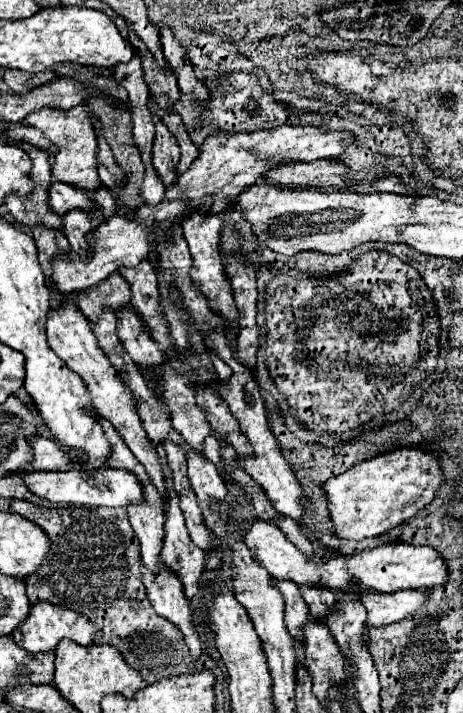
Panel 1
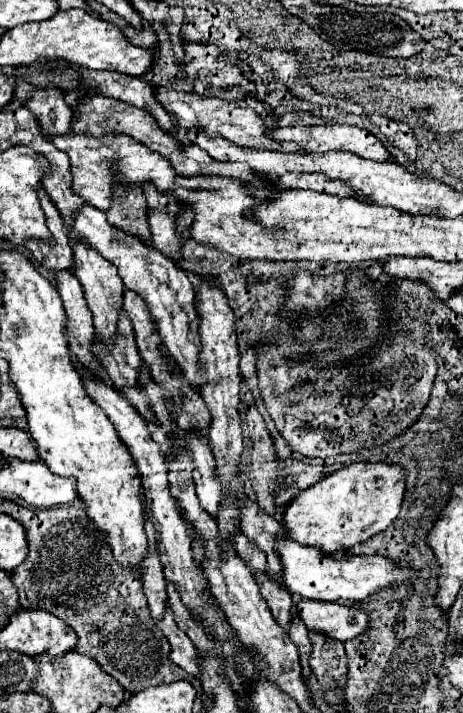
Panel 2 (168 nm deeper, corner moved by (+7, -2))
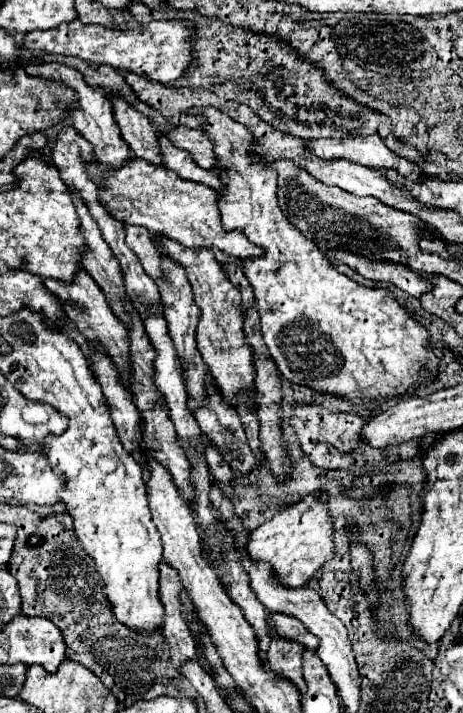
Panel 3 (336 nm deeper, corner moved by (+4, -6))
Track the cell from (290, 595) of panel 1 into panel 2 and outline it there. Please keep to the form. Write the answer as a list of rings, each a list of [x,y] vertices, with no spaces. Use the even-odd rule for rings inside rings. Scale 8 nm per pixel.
[[[293,616],[291,622],[291,632],[289,638],[295,642],[295,646],[299,648],[299,658],[301,658],[301,668],[303,668],[303,678],[309,680],[311,676],[311,668],[309,668],[309,656],[311,656],[311,640],[309,640],[309,630],[303,626],[303,622]]]

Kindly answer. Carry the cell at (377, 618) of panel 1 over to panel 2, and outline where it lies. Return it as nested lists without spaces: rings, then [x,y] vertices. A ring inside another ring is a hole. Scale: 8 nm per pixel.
[[[299,600],[295,610],[299,610],[299,618],[303,618],[309,632],[319,632],[341,642],[351,640],[369,628],[365,612],[337,602]]]

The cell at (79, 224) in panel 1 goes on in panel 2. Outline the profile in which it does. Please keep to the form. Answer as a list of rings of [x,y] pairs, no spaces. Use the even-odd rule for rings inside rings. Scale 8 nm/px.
[[[73,242],[73,256],[75,256],[75,276],[79,278],[85,290],[87,304],[95,318],[97,336],[103,338],[103,344],[107,344],[107,348],[111,348],[113,346],[111,340],[117,336],[117,320],[123,310],[123,282],[117,274],[117,268],[111,266],[111,262],[107,262],[95,248],[87,248],[81,242]]]

